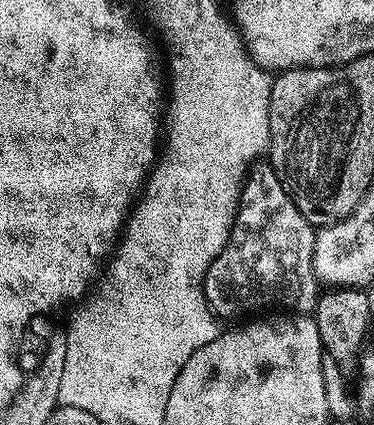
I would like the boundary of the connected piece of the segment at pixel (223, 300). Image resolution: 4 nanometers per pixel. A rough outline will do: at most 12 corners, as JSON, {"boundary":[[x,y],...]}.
{"boundary":[[248,171],[203,278],[221,317],[314,312],[316,228]]}

